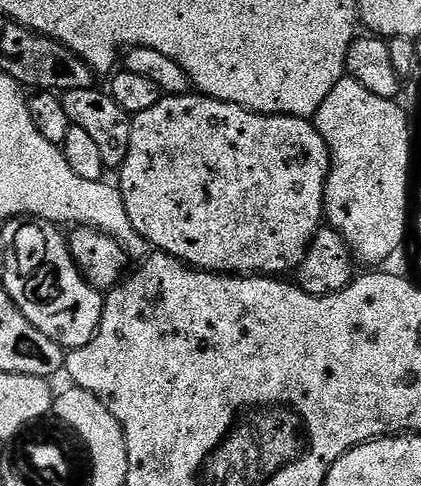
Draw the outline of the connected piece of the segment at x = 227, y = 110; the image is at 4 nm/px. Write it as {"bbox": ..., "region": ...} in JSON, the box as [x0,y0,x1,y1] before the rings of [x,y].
{"bbox":[118,92,332,276],"region":[[[189,92],[186,94],[173,94],[171,96],[161,97],[158,104],[154,104],[154,108],[146,108],[146,112],[135,115],[132,118],[132,131],[130,132],[130,148],[126,152],[126,160],[120,165],[118,171],[118,189],[122,200],[126,204],[126,216],[130,216],[130,224],[134,224],[134,228],[139,234],[148,241],[149,247],[155,248],[159,253],[174,256],[179,262],[185,262],[187,266],[198,270],[211,270],[222,274],[262,274],[265,276],[284,276],[287,270],[295,271],[299,267],[300,262],[306,256],[312,239],[316,236],[316,231],[321,229],[322,223],[325,221],[324,216],[324,189],[328,183],[328,172],[332,169],[332,155],[328,153],[328,145],[326,140],[316,131],[315,125],[309,119],[295,118],[289,114],[255,114],[253,110],[248,110],[245,106],[238,104],[230,104],[223,102],[217,98],[205,98],[199,92]]]}

